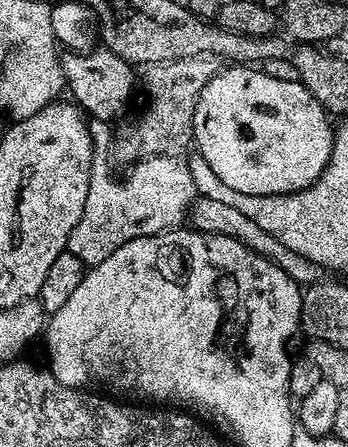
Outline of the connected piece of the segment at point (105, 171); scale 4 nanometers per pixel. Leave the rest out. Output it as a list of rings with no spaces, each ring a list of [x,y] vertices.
[[[95,154],[91,157],[91,181],[89,194],[85,194],[85,210],[81,210],[81,218],[67,239],[66,251],[73,253],[85,266],[100,264],[117,250],[117,246],[123,246],[133,238],[156,236],[158,232],[180,227],[188,219],[197,195],[186,159],[178,155],[148,156],[130,165],[128,172],[131,173],[120,180],[111,173],[112,165],[104,156]]]

